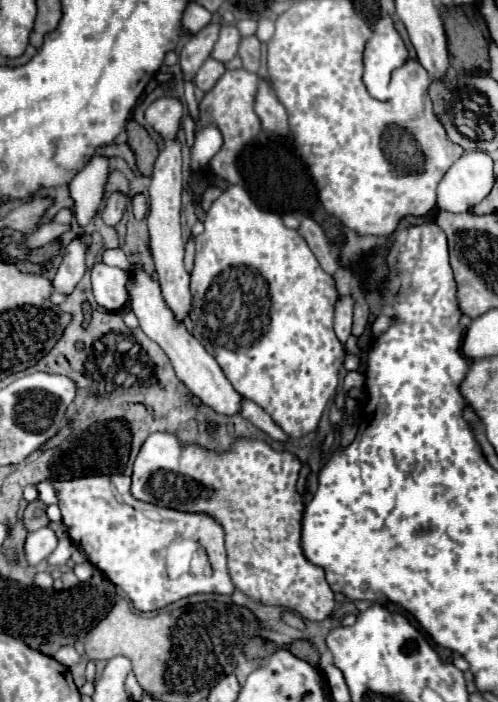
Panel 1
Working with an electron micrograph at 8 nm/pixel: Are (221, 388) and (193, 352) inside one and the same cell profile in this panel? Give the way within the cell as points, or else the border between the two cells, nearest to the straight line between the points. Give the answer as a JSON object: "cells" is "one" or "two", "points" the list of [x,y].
{"cells":"one","points":[[217,373]]}

